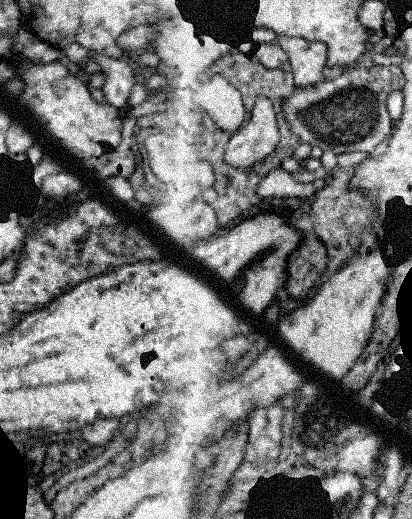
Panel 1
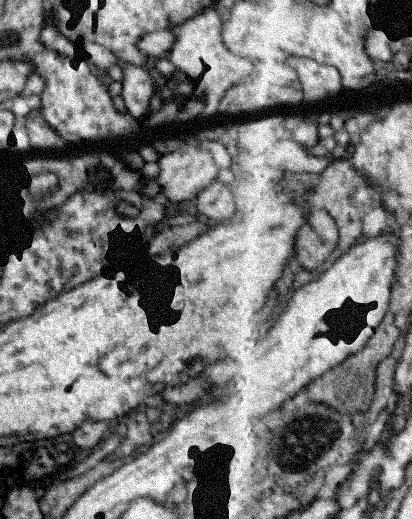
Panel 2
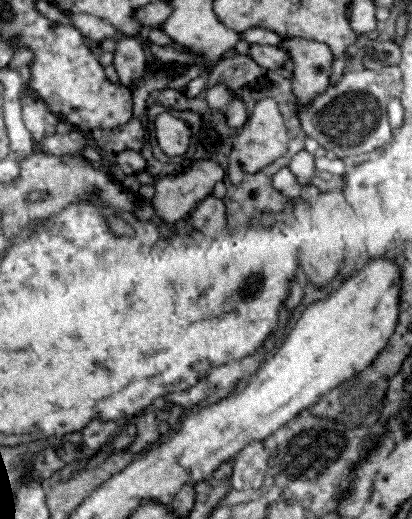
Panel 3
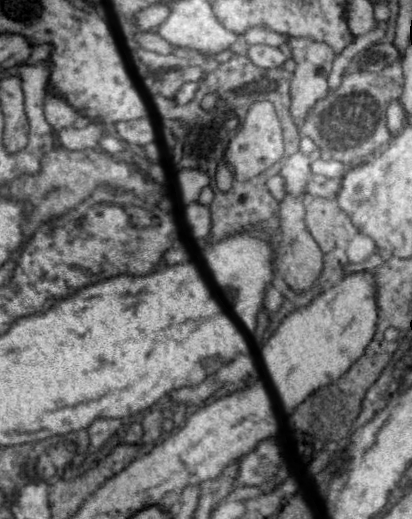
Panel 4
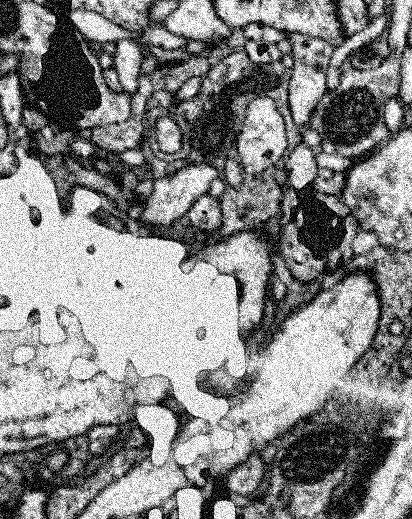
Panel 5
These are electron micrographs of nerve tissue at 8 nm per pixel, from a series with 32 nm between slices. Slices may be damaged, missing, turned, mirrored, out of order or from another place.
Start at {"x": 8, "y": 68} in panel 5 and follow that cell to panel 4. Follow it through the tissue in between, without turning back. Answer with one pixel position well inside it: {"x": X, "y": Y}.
{"x": 40, "y": 53}

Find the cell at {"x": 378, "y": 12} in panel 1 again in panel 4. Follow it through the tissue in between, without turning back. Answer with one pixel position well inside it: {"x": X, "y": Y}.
{"x": 360, "y": 14}

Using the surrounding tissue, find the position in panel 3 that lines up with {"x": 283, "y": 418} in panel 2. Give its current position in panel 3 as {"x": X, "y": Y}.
{"x": 291, "y": 429}

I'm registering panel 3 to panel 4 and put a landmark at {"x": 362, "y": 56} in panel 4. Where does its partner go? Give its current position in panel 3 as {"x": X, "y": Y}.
{"x": 361, "y": 56}

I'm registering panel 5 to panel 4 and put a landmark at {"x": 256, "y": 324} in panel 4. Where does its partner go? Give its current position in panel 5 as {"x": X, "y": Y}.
{"x": 262, "y": 317}

